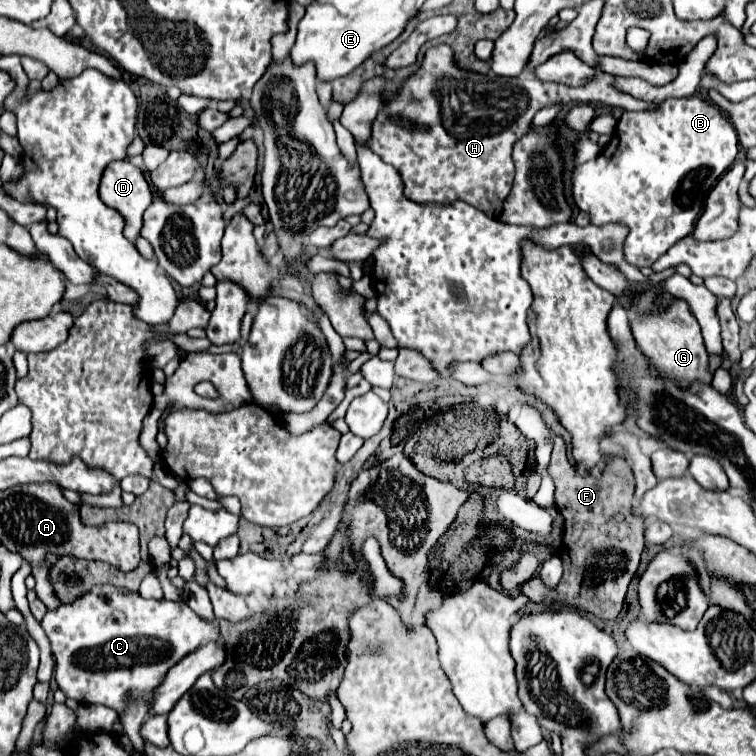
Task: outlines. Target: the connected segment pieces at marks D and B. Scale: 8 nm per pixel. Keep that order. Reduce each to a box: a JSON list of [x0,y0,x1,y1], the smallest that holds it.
[[99,162,153,244],[573,96,737,266]]

